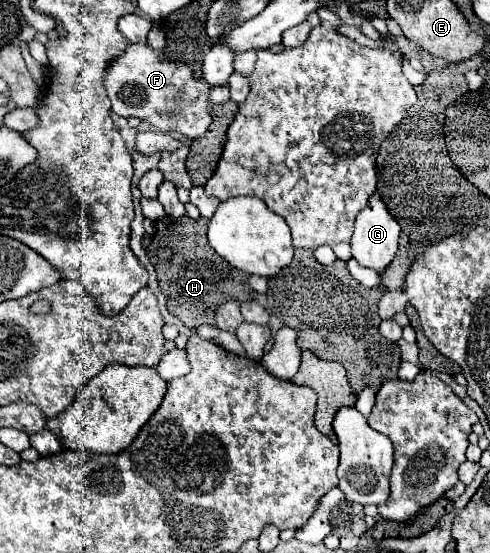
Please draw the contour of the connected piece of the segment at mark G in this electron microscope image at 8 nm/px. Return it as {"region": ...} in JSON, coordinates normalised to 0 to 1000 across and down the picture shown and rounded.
{"region":[[[771,347],[755,354],[751,373],[731,387],[718,427],[718,463],[743,485],[759,485],[771,495],[800,474],[812,452],[816,405],[788,380]]]}

